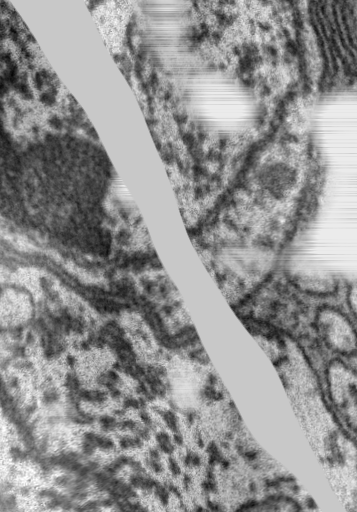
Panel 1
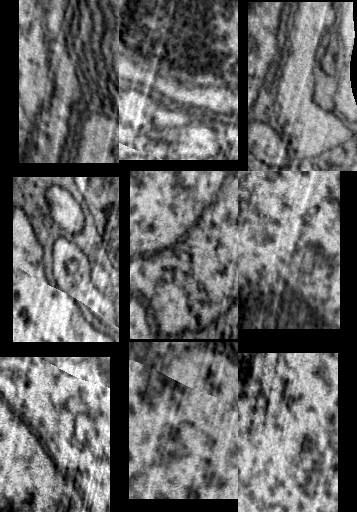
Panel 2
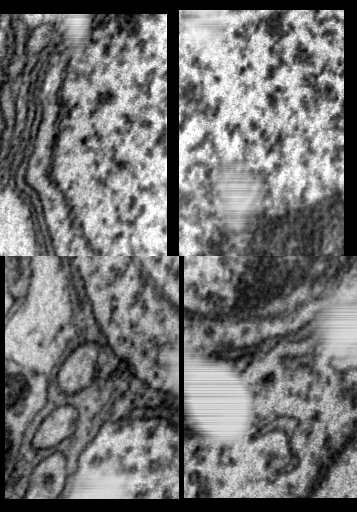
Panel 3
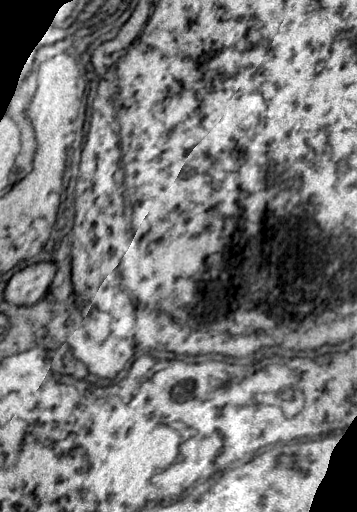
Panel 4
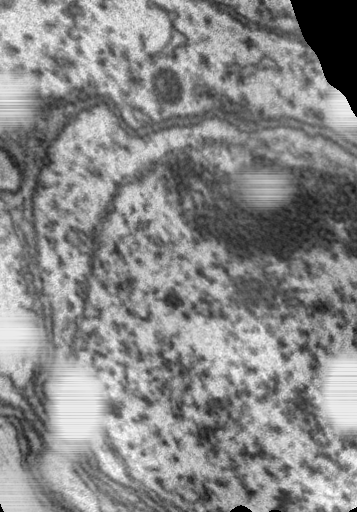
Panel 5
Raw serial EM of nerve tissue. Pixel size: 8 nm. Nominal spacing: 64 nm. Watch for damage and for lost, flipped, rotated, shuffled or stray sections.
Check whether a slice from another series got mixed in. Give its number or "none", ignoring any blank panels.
none

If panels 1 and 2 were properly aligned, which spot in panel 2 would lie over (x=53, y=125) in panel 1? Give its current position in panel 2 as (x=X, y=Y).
(x=275, y=272)

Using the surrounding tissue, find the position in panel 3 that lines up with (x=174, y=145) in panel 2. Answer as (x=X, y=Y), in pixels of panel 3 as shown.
(x=288, y=374)

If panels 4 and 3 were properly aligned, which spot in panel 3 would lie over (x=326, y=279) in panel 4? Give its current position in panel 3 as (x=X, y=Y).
(x=339, y=252)

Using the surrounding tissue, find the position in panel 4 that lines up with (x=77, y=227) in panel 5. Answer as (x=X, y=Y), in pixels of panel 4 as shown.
(x=106, y=224)

